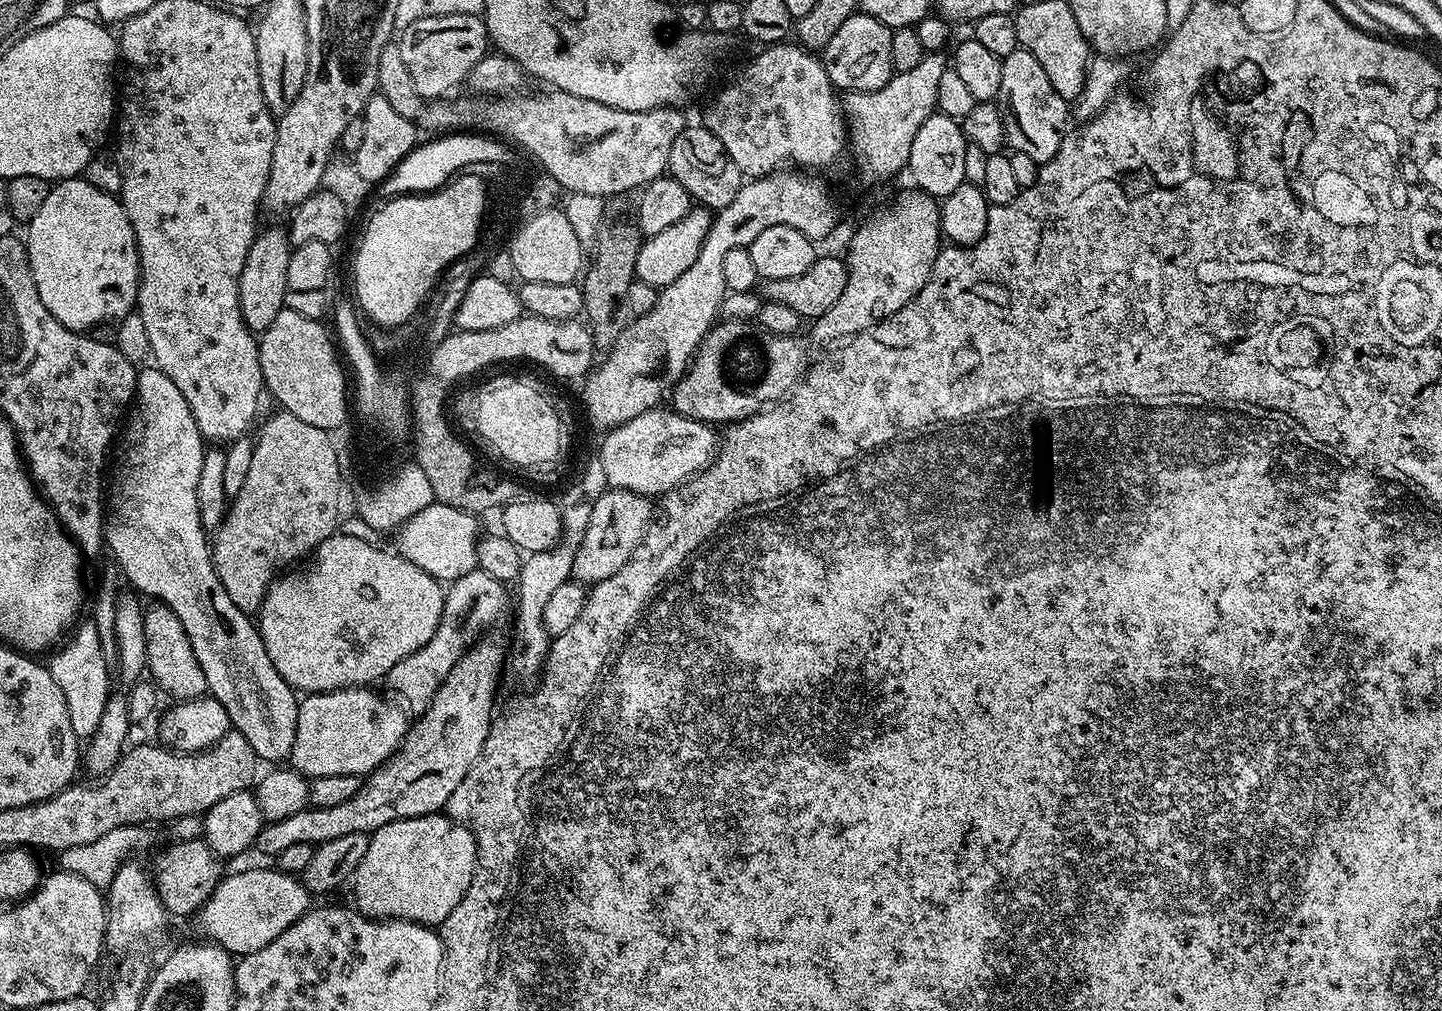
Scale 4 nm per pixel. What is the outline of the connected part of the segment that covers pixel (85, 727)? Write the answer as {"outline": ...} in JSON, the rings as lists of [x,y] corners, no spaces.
{"outline":[[[81,621],[63,644],[64,646],[48,661],[48,667],[54,682],[62,688],[62,694],[66,696],[70,722],[76,736],[86,740],[98,728],[99,719],[102,718],[110,695],[102,640],[94,623]]]}

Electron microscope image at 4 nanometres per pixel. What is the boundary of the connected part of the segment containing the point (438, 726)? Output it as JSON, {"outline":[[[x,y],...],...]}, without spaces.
{"outline":[[[481,638],[469,648],[468,653],[458,662],[454,662],[454,670],[450,670],[450,674],[446,674],[446,682],[442,682],[442,686],[438,686],[438,694],[434,694],[434,698],[430,702],[430,706],[424,712],[419,713],[418,718],[411,721],[408,733],[404,736],[404,741],[400,744],[398,751],[390,758],[386,758],[386,762],[382,762],[373,772],[368,773],[366,782],[361,783],[358,794],[354,794],[354,798],[349,798],[346,802],[341,802],[338,806],[326,806],[325,808],[306,807],[298,814],[290,814],[290,818],[282,818],[265,823],[260,833],[256,836],[254,845],[255,851],[265,852],[269,858],[275,858],[282,854],[282,850],[286,850],[286,846],[298,846],[298,842],[306,842],[313,846],[317,844],[325,844],[334,838],[342,838],[342,834],[358,834],[359,832],[374,833],[382,826],[386,826],[390,822],[398,822],[406,818],[418,818],[419,816],[435,816],[447,805],[450,794],[454,794],[454,790],[458,790],[458,782],[462,782],[462,778],[466,778],[466,774],[474,766],[474,762],[482,754],[484,743],[488,737],[488,731],[492,728],[494,719],[494,711],[492,707],[496,704],[496,687],[500,684],[500,672],[506,668],[506,648],[502,643],[496,640],[488,640],[489,638]]]}

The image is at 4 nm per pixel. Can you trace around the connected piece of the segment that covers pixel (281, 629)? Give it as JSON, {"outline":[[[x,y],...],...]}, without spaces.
{"outline":[[[334,534],[320,543],[307,563],[300,566],[305,568],[297,567],[277,576],[260,604],[258,629],[266,654],[274,662],[274,670],[300,694],[363,688],[375,685],[375,680],[383,681],[390,666],[398,666],[402,658],[434,638],[442,618],[445,589],[441,581],[414,566],[399,551],[387,552],[360,536],[340,535]]]}

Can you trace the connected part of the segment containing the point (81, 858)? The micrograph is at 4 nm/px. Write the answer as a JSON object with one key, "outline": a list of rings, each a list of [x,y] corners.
{"outline":[[[182,815],[178,819],[167,821],[160,827],[152,824],[131,824],[128,827],[118,827],[110,830],[108,834],[102,835],[95,842],[87,843],[84,846],[68,847],[64,852],[59,853],[59,867],[66,872],[78,874],[86,879],[95,888],[106,890],[113,881],[114,874],[131,856],[130,852],[142,852],[144,850],[159,847],[161,844],[185,844],[203,837],[204,823],[201,815]]]}

